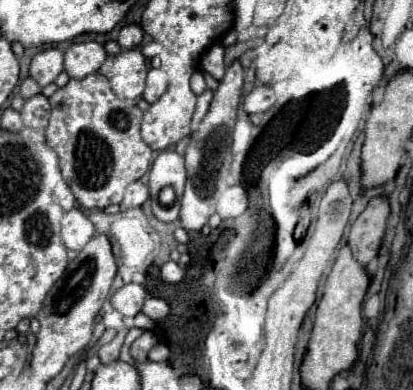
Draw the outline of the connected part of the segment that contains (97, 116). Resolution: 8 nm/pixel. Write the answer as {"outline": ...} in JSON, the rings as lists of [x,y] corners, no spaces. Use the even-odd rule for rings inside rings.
{"outline":[[[90,73],[84,79],[70,79],[50,97],[50,105],[52,113],[46,127],[46,141],[58,153],[62,177],[78,203],[84,209],[106,209],[112,203],[120,203],[124,199],[124,189],[148,171],[152,159],[152,149],[140,137],[140,107],[132,101],[118,99],[116,93],[112,93],[110,81],[100,73]]]}

